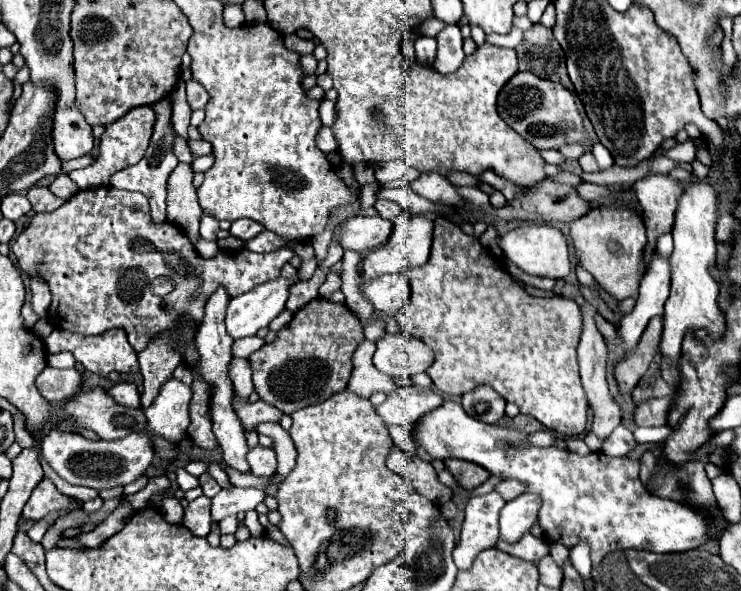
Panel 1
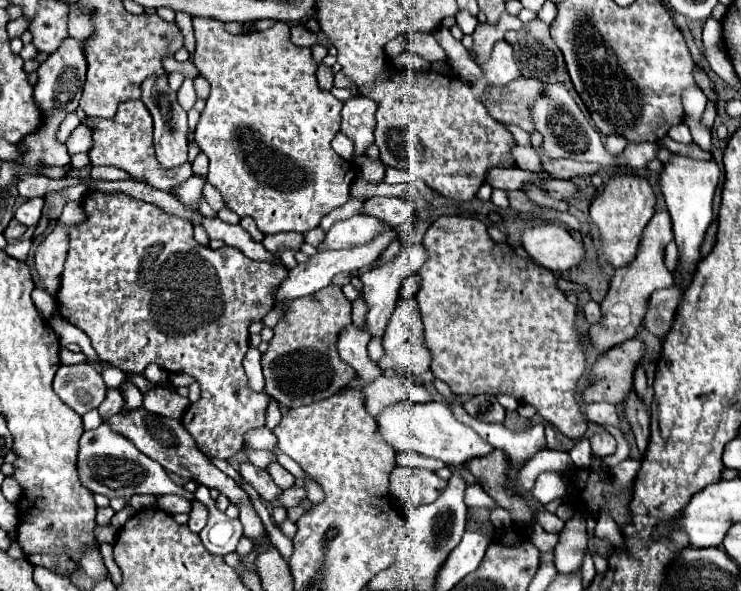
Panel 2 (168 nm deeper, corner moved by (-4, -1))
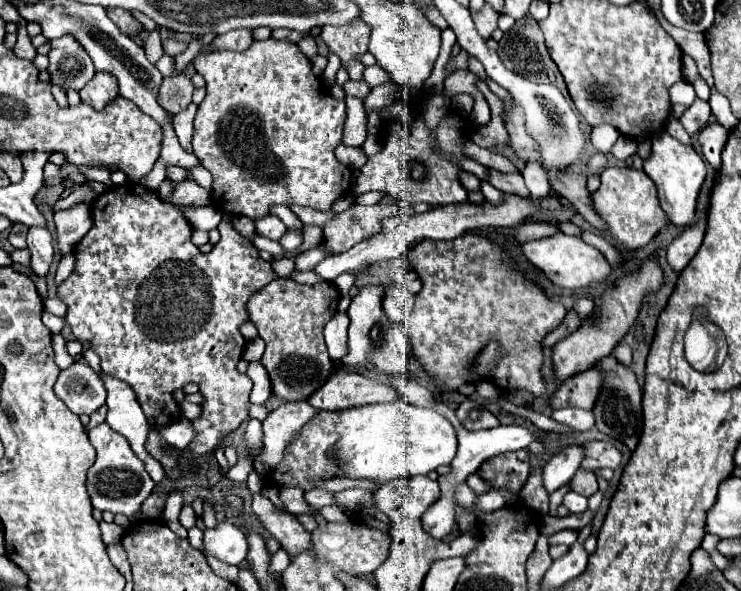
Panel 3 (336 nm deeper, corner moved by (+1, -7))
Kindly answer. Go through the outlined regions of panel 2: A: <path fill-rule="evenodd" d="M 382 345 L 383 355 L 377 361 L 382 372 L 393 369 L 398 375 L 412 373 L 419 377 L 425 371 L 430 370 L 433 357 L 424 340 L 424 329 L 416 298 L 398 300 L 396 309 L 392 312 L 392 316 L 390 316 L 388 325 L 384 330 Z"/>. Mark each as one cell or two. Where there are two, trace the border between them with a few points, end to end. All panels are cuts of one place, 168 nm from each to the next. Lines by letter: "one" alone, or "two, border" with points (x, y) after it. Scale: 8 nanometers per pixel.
A: one

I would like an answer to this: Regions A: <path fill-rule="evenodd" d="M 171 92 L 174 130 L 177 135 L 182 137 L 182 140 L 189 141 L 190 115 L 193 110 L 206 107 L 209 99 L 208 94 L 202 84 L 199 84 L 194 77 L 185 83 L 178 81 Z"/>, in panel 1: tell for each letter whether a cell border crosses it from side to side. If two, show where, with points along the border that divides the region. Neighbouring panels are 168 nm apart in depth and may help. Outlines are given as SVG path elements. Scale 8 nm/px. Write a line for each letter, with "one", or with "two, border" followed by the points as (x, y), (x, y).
A: two, border (185, 83), (186, 100), (193, 109)

